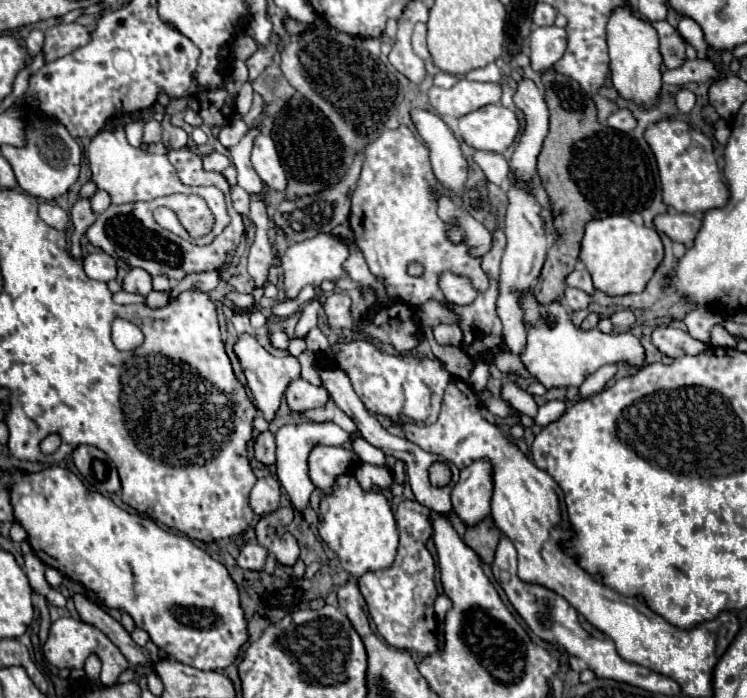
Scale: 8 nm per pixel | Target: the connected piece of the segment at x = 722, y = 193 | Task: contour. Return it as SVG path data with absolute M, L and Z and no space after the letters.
M660 120L644 132L644 138L656 156L662 182L662 200L666 206L676 212L698 214L720 208L728 202L730 192L716 166L712 142L701 130L683 120Z

